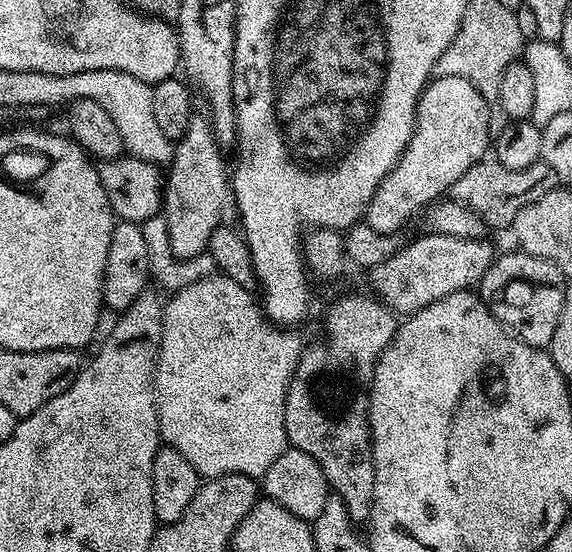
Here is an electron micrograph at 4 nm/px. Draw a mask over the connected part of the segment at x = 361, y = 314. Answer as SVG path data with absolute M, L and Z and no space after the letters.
M352 293L349 297L340 297L328 309L328 314L324 317L324 342L321 345L312 345L303 350L300 354L300 362L290 379L290 387L286 391L286 411L284 412L284 422L286 423L286 435L289 446L298 451L306 451L318 467L322 467L322 475L326 475L328 488L335 496L338 496L346 503L346 509L350 519L357 523L367 522L372 516L372 500L374 499L374 467L372 466L372 432L368 426L368 386L372 383L372 372L376 366L376 360L380 357L384 348L392 342L392 336L396 334L398 328L397 314L393 313L383 301L368 293Z

